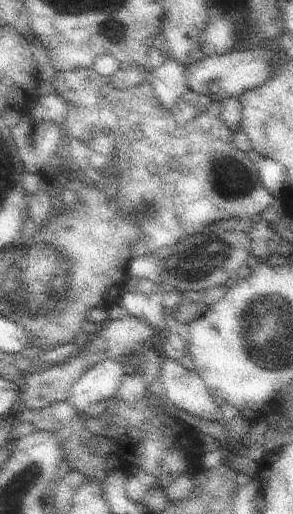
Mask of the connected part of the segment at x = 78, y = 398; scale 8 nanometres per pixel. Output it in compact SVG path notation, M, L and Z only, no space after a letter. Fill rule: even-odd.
M99 362L91 370L87 370L71 388L69 402L77 408L77 412L87 412L91 404L113 400L119 392L119 384L123 378L123 362Z

